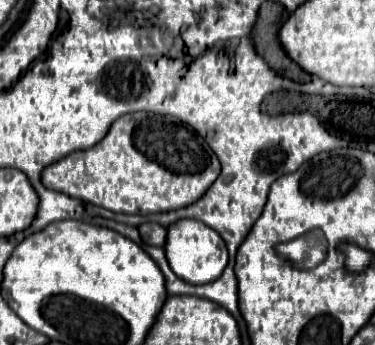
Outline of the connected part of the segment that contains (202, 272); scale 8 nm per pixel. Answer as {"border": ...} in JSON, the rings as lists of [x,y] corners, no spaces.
{"border":[[[182,219],[168,227],[168,239],[164,245],[170,269],[184,281],[194,285],[206,285],[208,281],[216,281],[220,273],[228,265],[228,249],[222,241],[222,237],[210,229],[208,225],[196,221],[196,219]]]}

